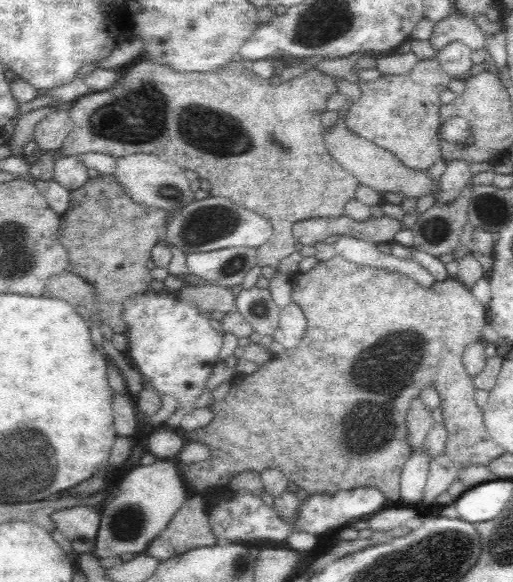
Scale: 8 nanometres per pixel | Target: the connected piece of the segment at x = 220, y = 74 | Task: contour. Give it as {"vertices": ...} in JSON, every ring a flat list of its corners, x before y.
{"vertices":[[142,59,139,63,139,61,135,60,135,65,133,67,129,67,129,69,122,69,120,71,119,79,117,79,117,83,113,85,113,87,109,87,109,89,105,89,103,91,97,91,97,92,91,92,89,91,84,96,81,96,77,98,76,100,71,103,67,110,70,113,71,119,73,120,74,126,71,130,71,133,67,136,67,139,63,141,62,149,59,153,55,153,55,159,59,159,63,156,68,155,75,155,75,154,81,154,81,153,106,153,107,155,112,155,113,157,120,158,129,154,136,154,136,153,150,153,158,155,161,159,165,161,172,161,173,163,176,163,177,165,181,166,185,170,193,170,195,171,201,178,206,179,211,184,211,190,210,195,220,198,227,198,228,200,232,201,233,203,239,204,240,206,246,207,247,209,254,211,255,213,262,215,263,218,269,220,271,222,271,226,273,226,273,235,271,235,271,239,267,241,267,243,264,243,263,245,260,245,257,250,257,263,261,267,265,267,265,265,269,265,269,267,275,268,277,263,281,261,282,259,285,259,285,257,291,255,295,250,295,244,294,237,292,236,292,229,294,223,297,223,298,221,304,220,304,219,311,219,316,217,339,217,344,214,345,211,345,204,348,201,351,201,351,199,355,199,355,191,357,190,357,187,360,187,360,184,357,182,357,179,354,177,353,174,351,174,350,171,347,171,346,169,343,169,341,167,341,164,337,163,337,160,331,156,331,153,329,153,329,150,327,150,327,146,325,146,325,140,323,140,323,127,321,123,322,113,325,113,326,109,326,103,327,100,330,98,331,94,337,93,337,86,335,86,335,80,332,75,325,74,321,71,319,71,317,68,310,69,307,73,301,75,301,76,295,76,294,78,291,78,290,80,284,81,280,84,271,84,269,80,263,79,259,77,255,72,251,71,249,68,243,67,240,63,237,63,235,61,228,61,226,64,223,64,222,66,219,66,218,68,215,68,213,71,206,71,206,72,182,72,182,71,175,71,171,67,167,67,166,65,159,64,157,62,153,62,151,60,145,60]]}

